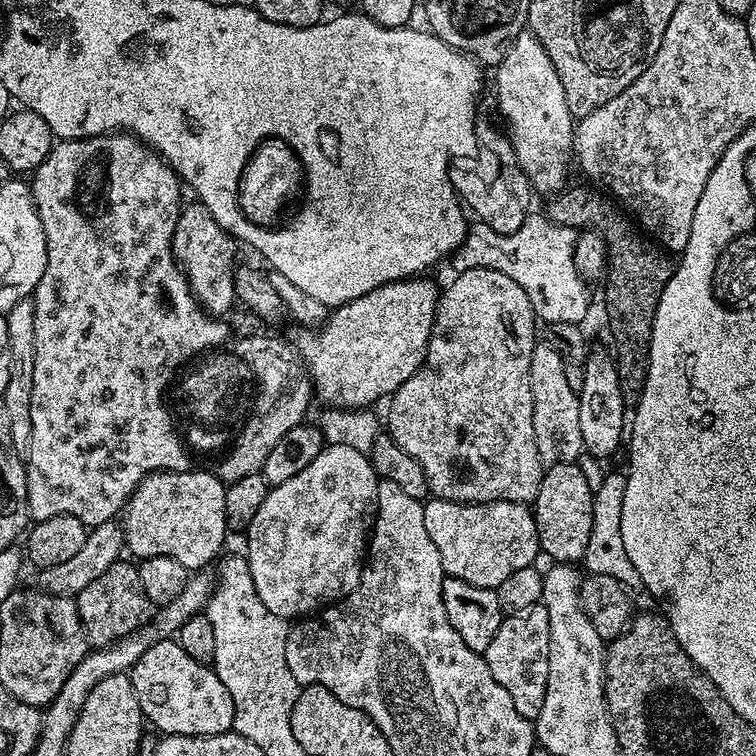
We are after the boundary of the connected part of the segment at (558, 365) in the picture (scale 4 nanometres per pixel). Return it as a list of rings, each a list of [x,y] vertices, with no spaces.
[[[537,342],[530,358],[530,394],[534,414],[534,442],[538,442],[540,461],[545,466],[553,464],[574,464],[585,455],[582,442],[582,425],[578,423],[578,406],[580,398],[574,389],[569,387],[566,378],[564,359],[554,350],[554,346]]]

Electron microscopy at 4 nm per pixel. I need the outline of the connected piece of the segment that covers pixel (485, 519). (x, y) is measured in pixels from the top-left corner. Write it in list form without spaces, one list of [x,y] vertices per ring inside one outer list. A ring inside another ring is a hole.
[[[432,498],[424,504],[424,517],[426,534],[430,534],[430,542],[434,542],[434,547],[438,550],[445,577],[453,576],[462,582],[470,582],[470,586],[496,589],[502,586],[502,582],[506,582],[506,578],[510,578],[510,574],[533,567],[537,563],[536,556],[541,555],[536,518],[533,509],[527,504],[505,500],[485,504],[459,504],[453,500]]]

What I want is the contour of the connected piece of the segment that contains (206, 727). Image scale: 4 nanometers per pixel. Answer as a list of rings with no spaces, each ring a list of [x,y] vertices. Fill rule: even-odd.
[[[175,639],[160,640],[154,646],[150,646],[150,650],[146,650],[146,654],[142,654],[142,658],[138,658],[138,662],[130,670],[130,675],[134,686],[134,694],[138,694],[138,706],[144,712],[144,719],[157,733],[169,736],[213,736],[214,734],[233,731],[234,698],[230,698],[230,690],[226,690],[226,686],[222,686],[215,670],[209,665],[194,662],[194,658],[190,658],[190,654],[186,654],[186,650],[182,650],[182,646],[178,646]]]

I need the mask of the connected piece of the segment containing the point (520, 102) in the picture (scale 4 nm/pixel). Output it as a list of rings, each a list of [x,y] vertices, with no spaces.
[[[525,30],[512,43],[506,58],[502,58],[502,62],[495,65],[494,72],[496,72],[496,104],[512,127],[512,132],[510,131],[512,148],[526,178],[537,193],[563,192],[569,183],[568,163],[573,163],[574,160],[574,117],[570,114],[570,106],[566,106],[566,93],[562,91],[562,82],[558,82],[558,70],[554,70],[550,54],[546,54],[542,42],[538,42],[538,38],[532,35],[531,31]]]

